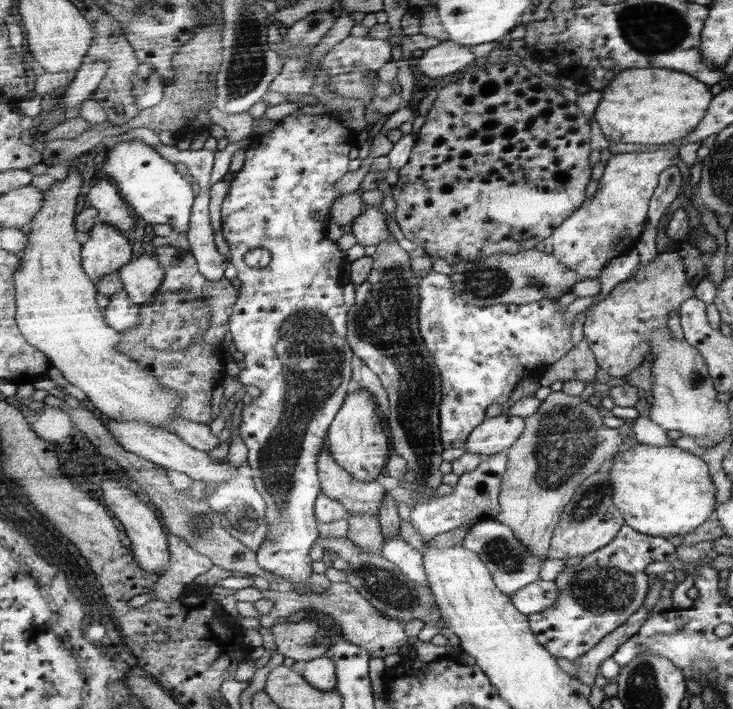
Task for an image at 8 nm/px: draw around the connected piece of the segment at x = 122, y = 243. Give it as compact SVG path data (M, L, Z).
M97 222L86 234L88 239L82 244L82 267L94 284L132 260L132 244L117 228Z

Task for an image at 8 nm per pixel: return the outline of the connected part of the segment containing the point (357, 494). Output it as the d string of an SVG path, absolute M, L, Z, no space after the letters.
M328 443L323 444L318 453L318 474L320 475L321 493L338 500L350 515L368 513L378 516L377 512L388 491L378 482L360 482L344 471L336 460L332 459Z

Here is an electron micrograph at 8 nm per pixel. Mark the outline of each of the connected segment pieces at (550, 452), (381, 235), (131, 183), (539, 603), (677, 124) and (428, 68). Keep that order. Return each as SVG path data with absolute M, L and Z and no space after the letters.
M551 391L537 411L525 418L525 432L506 450L507 468L495 522L510 527L518 541L543 564L565 507L586 478L603 469L610 470L622 442L624 436L617 429L602 424L598 408L579 395Z
M372 205L352 222L352 233L362 246L378 246L389 240L388 225L383 210Z
M133 138L109 147L103 171L140 218L152 225L170 224L186 235L195 196L189 177L178 173L174 165L141 138Z
M538 579L521 589L509 598L513 600L513 606L518 611L522 611L522 614L542 612L558 600L558 589L555 581Z
M666 68L628 69L602 90L596 122L609 144L673 144L696 131L712 104L710 85L682 71Z
M445 41L428 48L424 55L419 58L416 65L417 73L425 77L443 77L447 74L454 74L468 66L476 56L468 46L456 44L456 42Z

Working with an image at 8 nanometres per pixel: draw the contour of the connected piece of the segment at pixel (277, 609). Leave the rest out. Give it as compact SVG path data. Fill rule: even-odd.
M331 582L324 594L304 594L293 592L286 588L279 591L271 589L258 589L262 592L262 598L272 602L272 611L268 616L287 616L303 609L311 609L329 614L339 626L343 637L352 644L365 648L371 658L384 658L388 654L396 654L405 644L408 644L408 636L404 633L404 624L395 618L390 618L372 605L347 582Z

